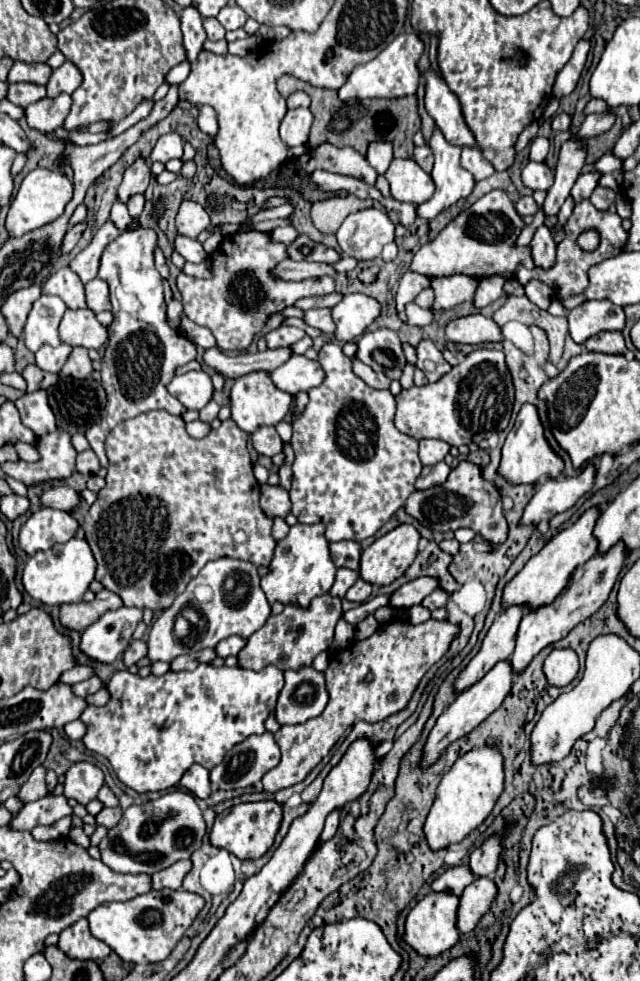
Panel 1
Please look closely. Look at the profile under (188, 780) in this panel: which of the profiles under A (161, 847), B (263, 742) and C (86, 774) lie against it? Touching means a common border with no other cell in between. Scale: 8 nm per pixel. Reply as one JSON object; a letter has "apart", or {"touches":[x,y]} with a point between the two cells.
{"A":{"touches":[188,791]},"B":{"touches":[210,781]},"C":"apart"}

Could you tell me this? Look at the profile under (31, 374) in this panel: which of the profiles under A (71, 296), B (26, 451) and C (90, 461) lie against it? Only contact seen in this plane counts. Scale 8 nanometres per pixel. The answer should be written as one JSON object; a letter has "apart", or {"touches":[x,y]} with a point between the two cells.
{"A":"apart","B":"apart","C":"apart"}

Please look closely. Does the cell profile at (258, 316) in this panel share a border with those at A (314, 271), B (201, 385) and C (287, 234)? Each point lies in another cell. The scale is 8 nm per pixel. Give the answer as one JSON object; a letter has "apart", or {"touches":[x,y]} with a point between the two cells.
{"A":{"touches":[295,280]},"B":"apart","C":{"touches":[275,241]}}

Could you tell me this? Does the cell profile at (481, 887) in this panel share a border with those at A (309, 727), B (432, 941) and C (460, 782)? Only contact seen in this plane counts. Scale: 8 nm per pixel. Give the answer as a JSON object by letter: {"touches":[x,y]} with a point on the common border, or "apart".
{"A":"apart","B":{"touches":[457,917]},"C":"apart"}

